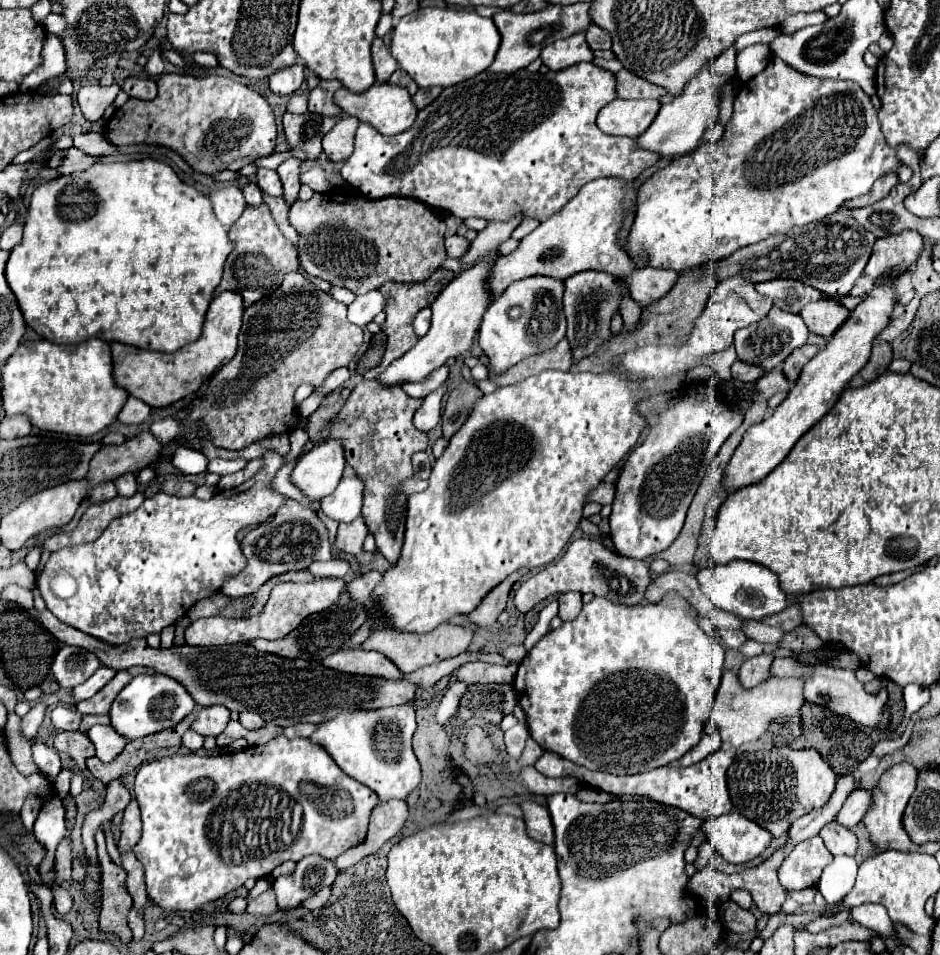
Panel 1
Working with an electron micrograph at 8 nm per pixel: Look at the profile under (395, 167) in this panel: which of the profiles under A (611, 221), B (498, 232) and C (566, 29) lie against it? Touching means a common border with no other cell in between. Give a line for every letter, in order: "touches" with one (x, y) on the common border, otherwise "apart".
A: touches (580, 188)
B: touches (507, 220)
C: touches (505, 72)

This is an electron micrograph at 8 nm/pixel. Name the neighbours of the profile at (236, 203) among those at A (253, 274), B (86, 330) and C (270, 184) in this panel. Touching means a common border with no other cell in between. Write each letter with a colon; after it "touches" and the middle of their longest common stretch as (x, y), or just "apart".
A: touches (239, 217)
B: touches (215, 214)
C: apart

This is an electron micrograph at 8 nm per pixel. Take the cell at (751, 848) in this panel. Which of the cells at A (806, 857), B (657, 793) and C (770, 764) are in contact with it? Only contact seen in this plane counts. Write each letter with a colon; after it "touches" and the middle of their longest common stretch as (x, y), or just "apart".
A: apart
B: touches (717, 816)
C: touches (754, 822)

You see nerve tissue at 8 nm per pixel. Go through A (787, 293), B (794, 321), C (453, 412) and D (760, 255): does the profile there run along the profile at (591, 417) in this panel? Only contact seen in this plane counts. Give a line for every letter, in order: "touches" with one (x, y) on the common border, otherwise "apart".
A: touches (763, 294)
B: touches (751, 324)
C: touches (467, 417)
D: touches (739, 276)

